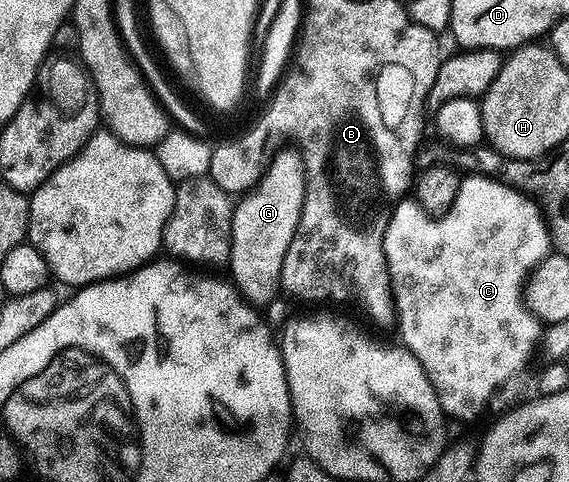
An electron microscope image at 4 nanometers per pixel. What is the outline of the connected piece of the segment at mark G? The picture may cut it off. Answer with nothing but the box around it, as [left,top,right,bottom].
[229,148,306,303]

